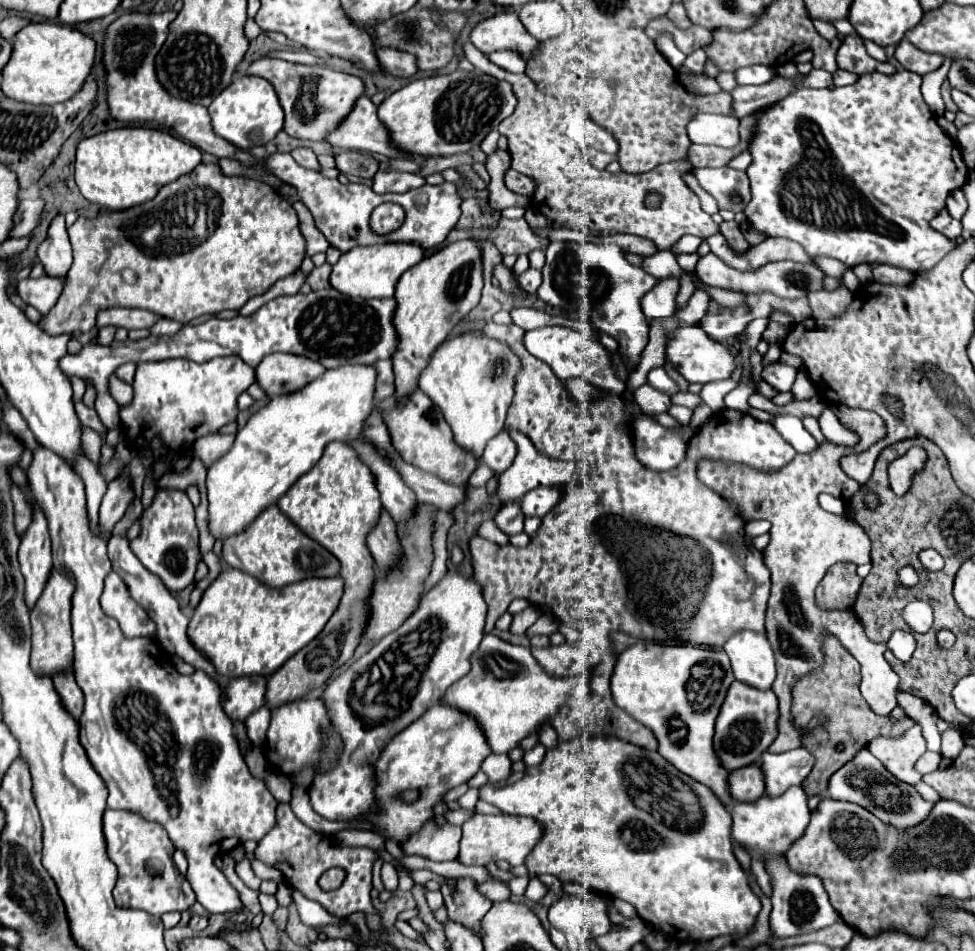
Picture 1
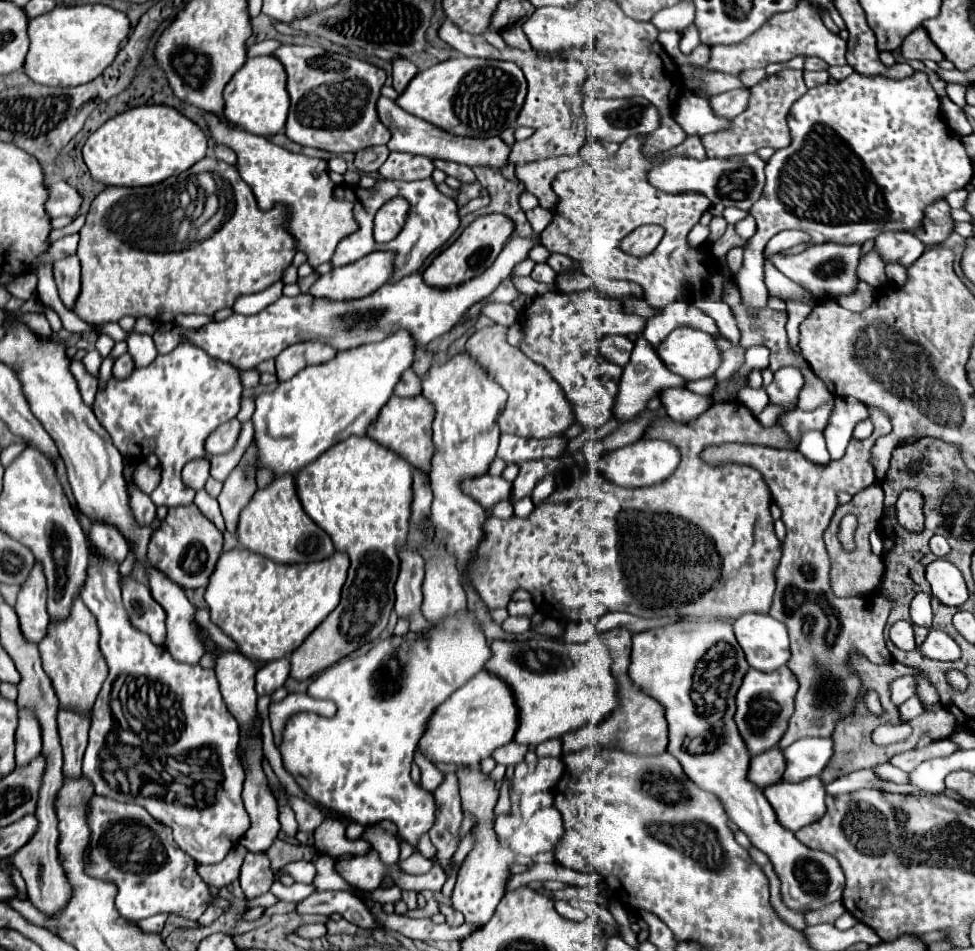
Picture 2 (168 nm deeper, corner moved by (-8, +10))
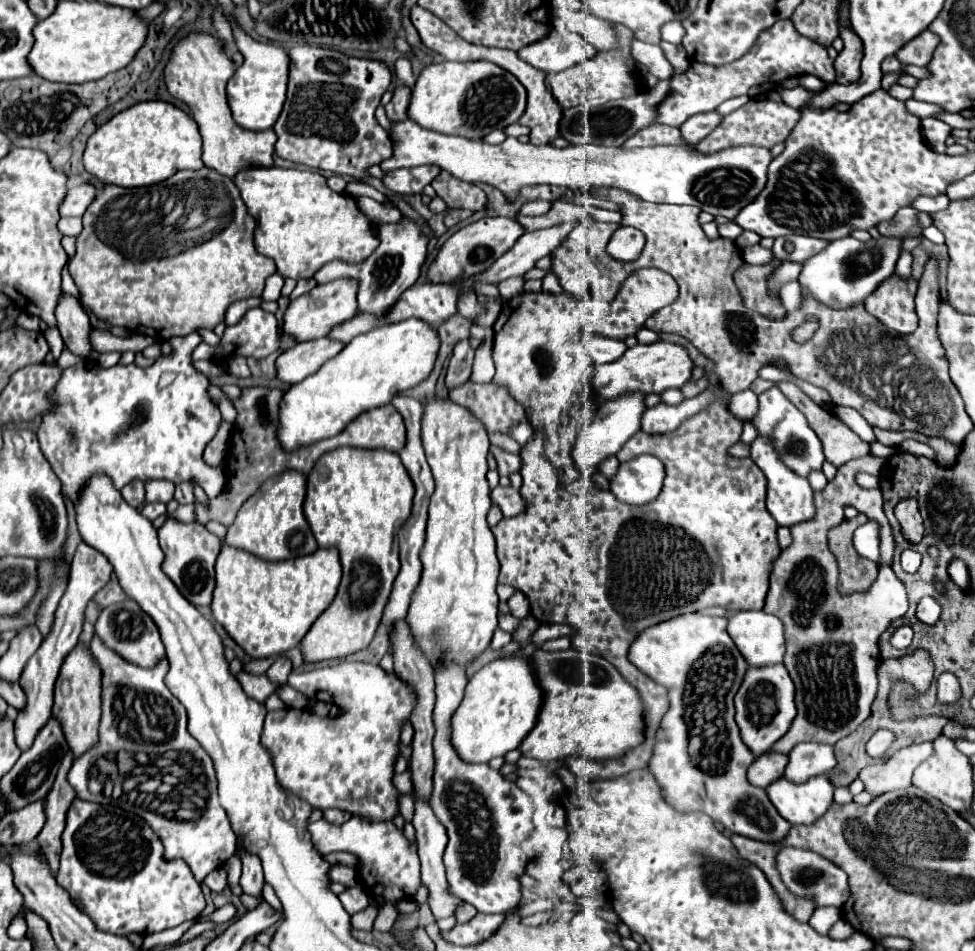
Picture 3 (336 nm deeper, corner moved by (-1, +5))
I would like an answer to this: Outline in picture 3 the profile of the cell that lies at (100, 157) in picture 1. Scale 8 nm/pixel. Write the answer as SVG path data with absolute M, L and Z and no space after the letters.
M148 100L130 106L102 124L84 150L84 168L104 184L124 188L150 186L164 182L178 170L202 168L202 138L190 114L170 102Z

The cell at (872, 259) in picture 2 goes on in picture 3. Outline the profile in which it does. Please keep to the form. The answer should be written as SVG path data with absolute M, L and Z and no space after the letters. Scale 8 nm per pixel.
M904 206L896 212L896 216L888 222L880 222L876 228L884 236L896 236L896 238L910 238L920 236L922 230L916 226L916 210L910 206Z

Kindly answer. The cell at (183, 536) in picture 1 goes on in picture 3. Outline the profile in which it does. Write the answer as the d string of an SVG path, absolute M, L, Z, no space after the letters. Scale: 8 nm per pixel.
M168 518L166 524L158 530L158 538L160 538L160 548L166 554L164 572L176 584L180 594L194 606L210 606L214 590L214 562L222 546L220 538L210 534L198 522L182 524L172 518Z

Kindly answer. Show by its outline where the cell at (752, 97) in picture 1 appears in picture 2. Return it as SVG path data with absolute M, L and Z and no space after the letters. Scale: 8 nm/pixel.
M743 87L743 89L733 89L733 91L725 91L721 95L715 95L709 101L717 115L733 119L739 113L743 113L743 109L747 109L749 97L751 97L751 89Z

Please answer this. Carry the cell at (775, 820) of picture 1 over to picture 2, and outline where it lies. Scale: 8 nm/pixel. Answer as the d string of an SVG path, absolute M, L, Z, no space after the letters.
M807 777L799 783L779 781L763 789L779 825L797 831L815 823L825 813L825 785L819 777Z

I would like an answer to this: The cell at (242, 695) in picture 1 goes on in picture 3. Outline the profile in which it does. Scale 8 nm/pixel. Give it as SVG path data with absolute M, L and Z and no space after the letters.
M280 656L280 658L268 668L266 674L270 676L272 682L280 682L280 684L284 684L284 682L286 682L286 676L290 674L290 670L292 670L292 662L290 662L290 658Z

